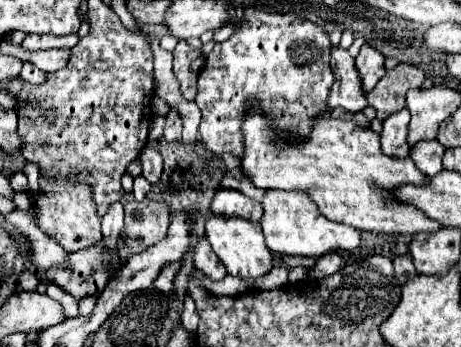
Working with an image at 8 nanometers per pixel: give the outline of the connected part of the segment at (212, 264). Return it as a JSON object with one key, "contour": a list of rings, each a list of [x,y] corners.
{"contour":[[[202,235],[194,247],[194,267],[208,275],[212,281],[226,277],[226,267],[222,267],[222,261],[214,255],[208,239]]]}

